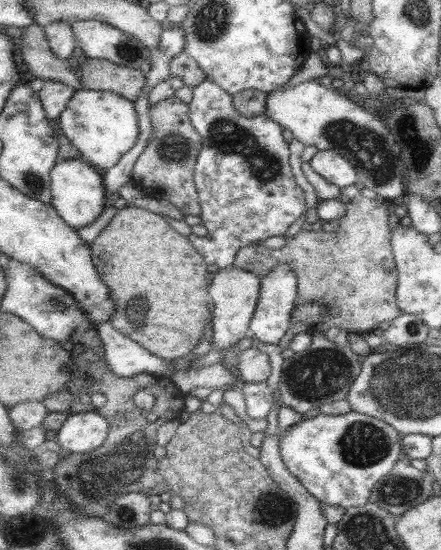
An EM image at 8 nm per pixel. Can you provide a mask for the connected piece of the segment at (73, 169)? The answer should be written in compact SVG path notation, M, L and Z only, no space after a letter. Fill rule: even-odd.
M77 158L61 159L51 172L52 202L50 203L63 221L75 229L93 224L105 207L111 202L105 194L104 178L95 170L95 166Z

